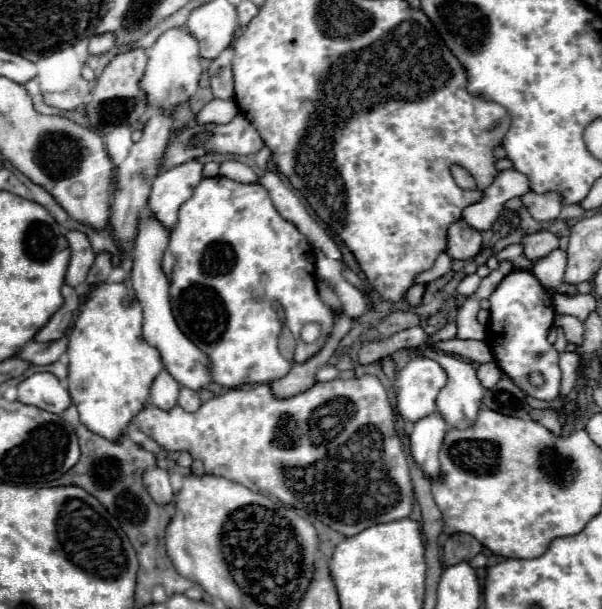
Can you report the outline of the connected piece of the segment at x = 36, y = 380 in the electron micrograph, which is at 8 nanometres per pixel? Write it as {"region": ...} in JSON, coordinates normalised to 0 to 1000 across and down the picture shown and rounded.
{"region":[[[55,612],[28,632],[28,655],[81,678],[101,678],[118,665],[115,642],[85,612]]]}

